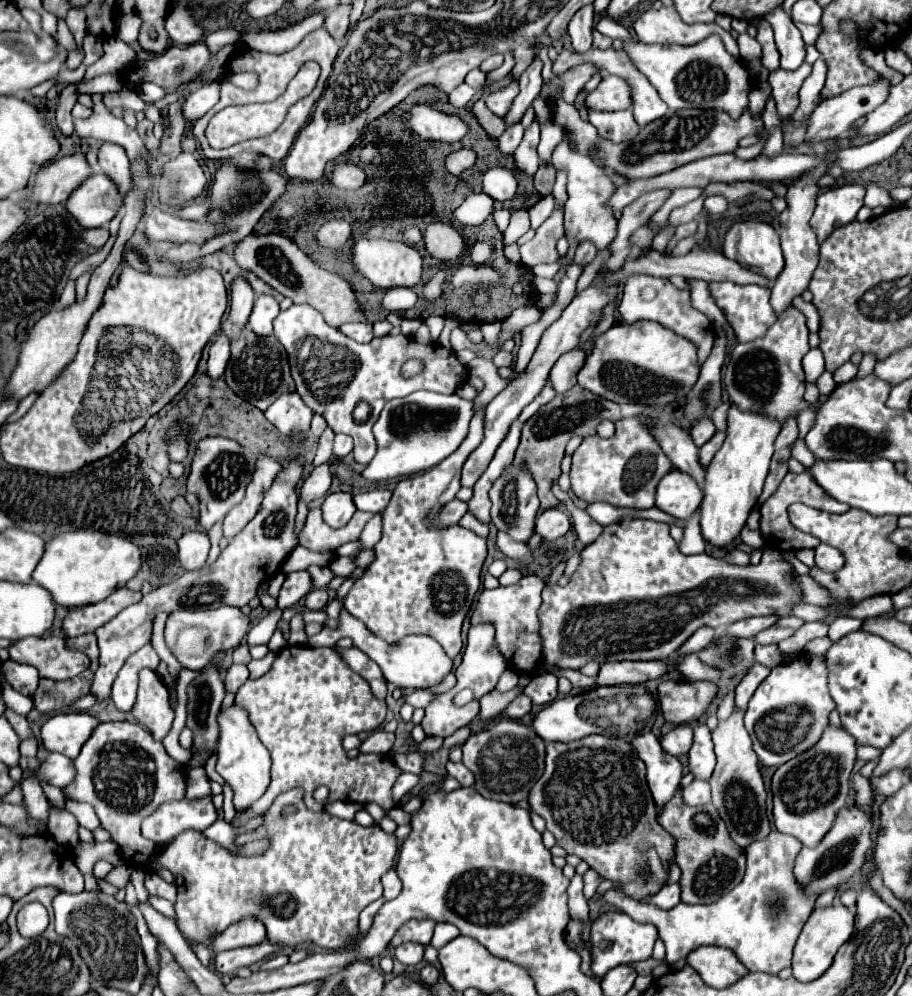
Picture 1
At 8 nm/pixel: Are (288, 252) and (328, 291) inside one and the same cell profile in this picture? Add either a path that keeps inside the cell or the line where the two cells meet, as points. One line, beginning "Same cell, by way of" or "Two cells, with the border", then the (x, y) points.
Same cell, by way of (305, 276)

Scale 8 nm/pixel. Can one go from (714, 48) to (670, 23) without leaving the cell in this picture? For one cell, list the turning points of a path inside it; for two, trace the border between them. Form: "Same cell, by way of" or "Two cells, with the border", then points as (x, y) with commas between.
Two cells, with the border (668, 45), (695, 45), (706, 39), (706, 37), (716, 34), (719, 35), (719, 38), (722, 38), (726, 51), (733, 56)

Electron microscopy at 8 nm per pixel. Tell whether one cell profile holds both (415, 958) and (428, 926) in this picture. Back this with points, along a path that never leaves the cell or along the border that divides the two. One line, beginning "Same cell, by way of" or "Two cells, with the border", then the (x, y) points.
Two cells, with the border (392, 950), (398, 948), (402, 943), (409, 942), (419, 943), (425, 946)

